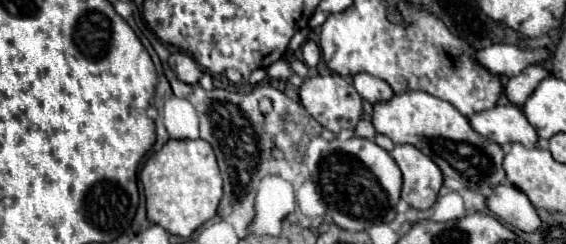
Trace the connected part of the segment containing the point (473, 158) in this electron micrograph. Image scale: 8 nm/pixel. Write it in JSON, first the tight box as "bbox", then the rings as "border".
{"bbox":[373,92,505,194],"border":[[[403,92],[395,94],[389,102],[373,106],[373,126],[379,134],[385,134],[395,144],[411,144],[427,154],[445,176],[459,180],[465,188],[493,194],[495,186],[505,182],[503,158],[505,152],[497,142],[483,138],[471,130],[469,120],[449,102],[435,98],[427,92]]]}

